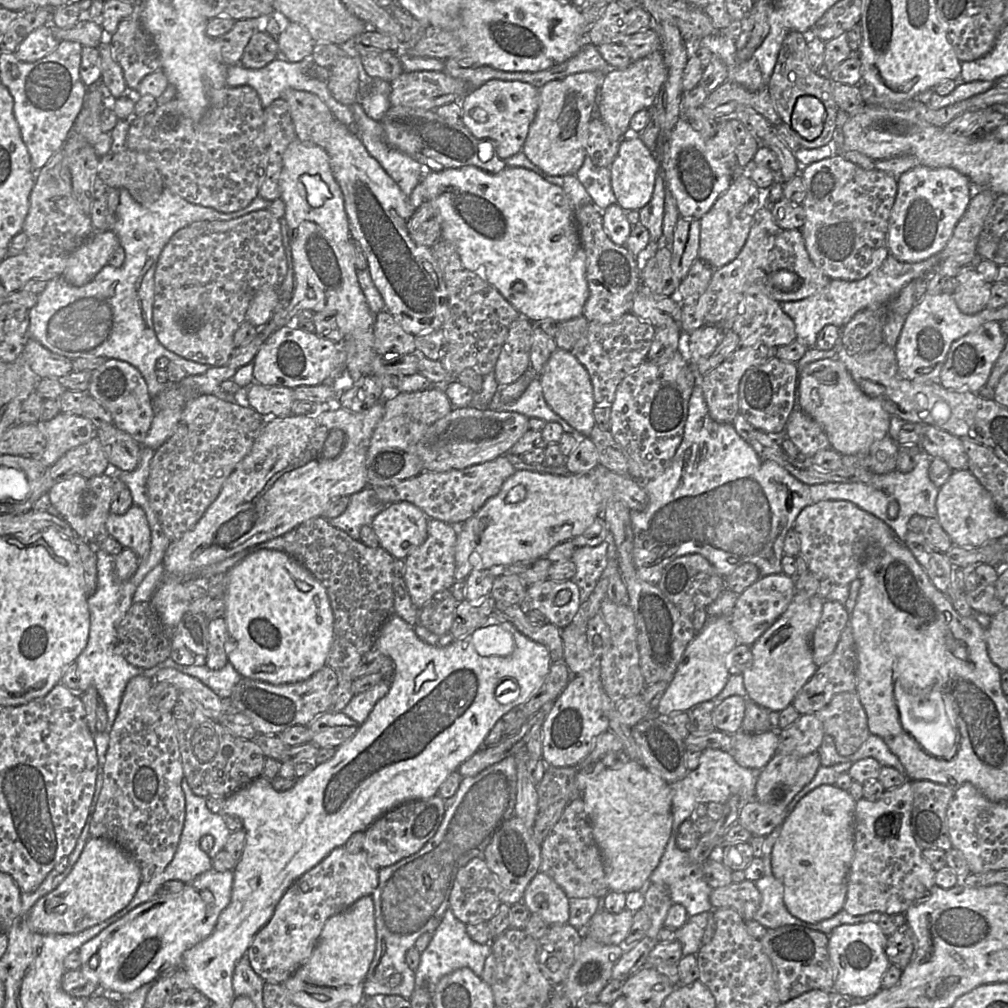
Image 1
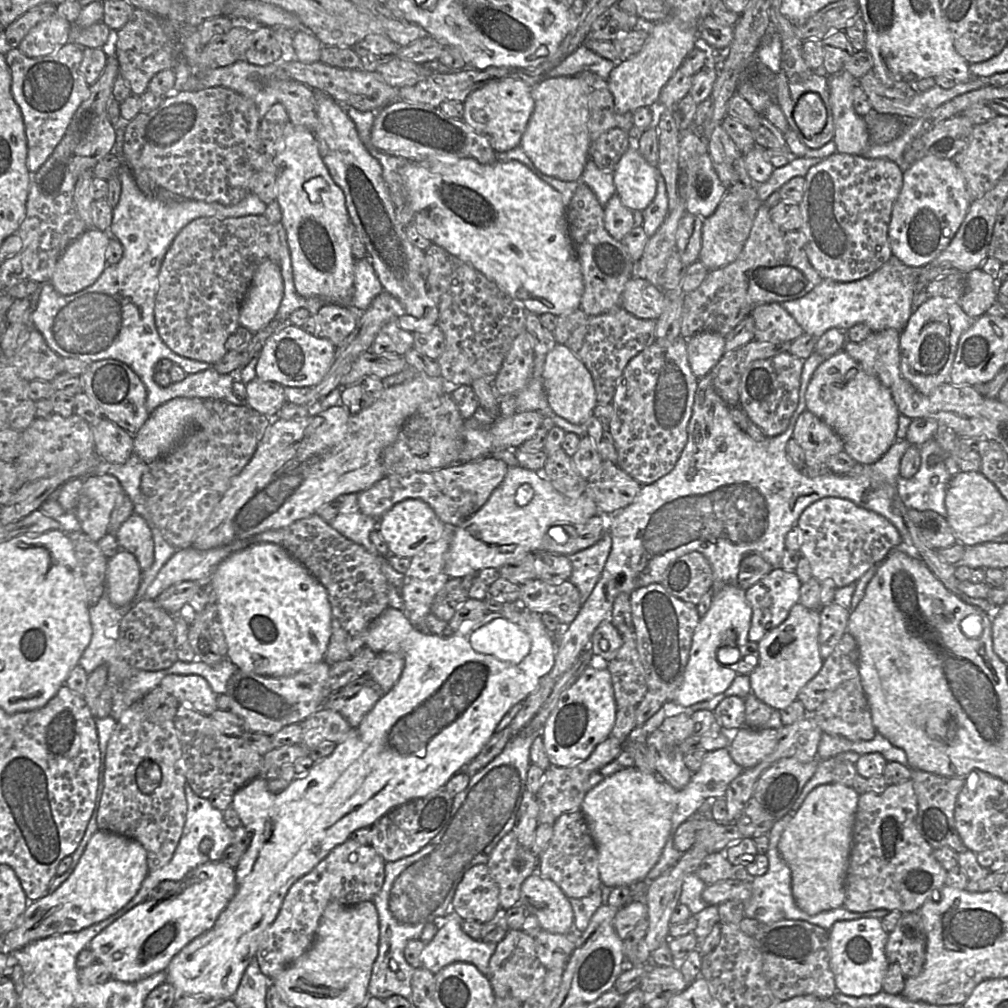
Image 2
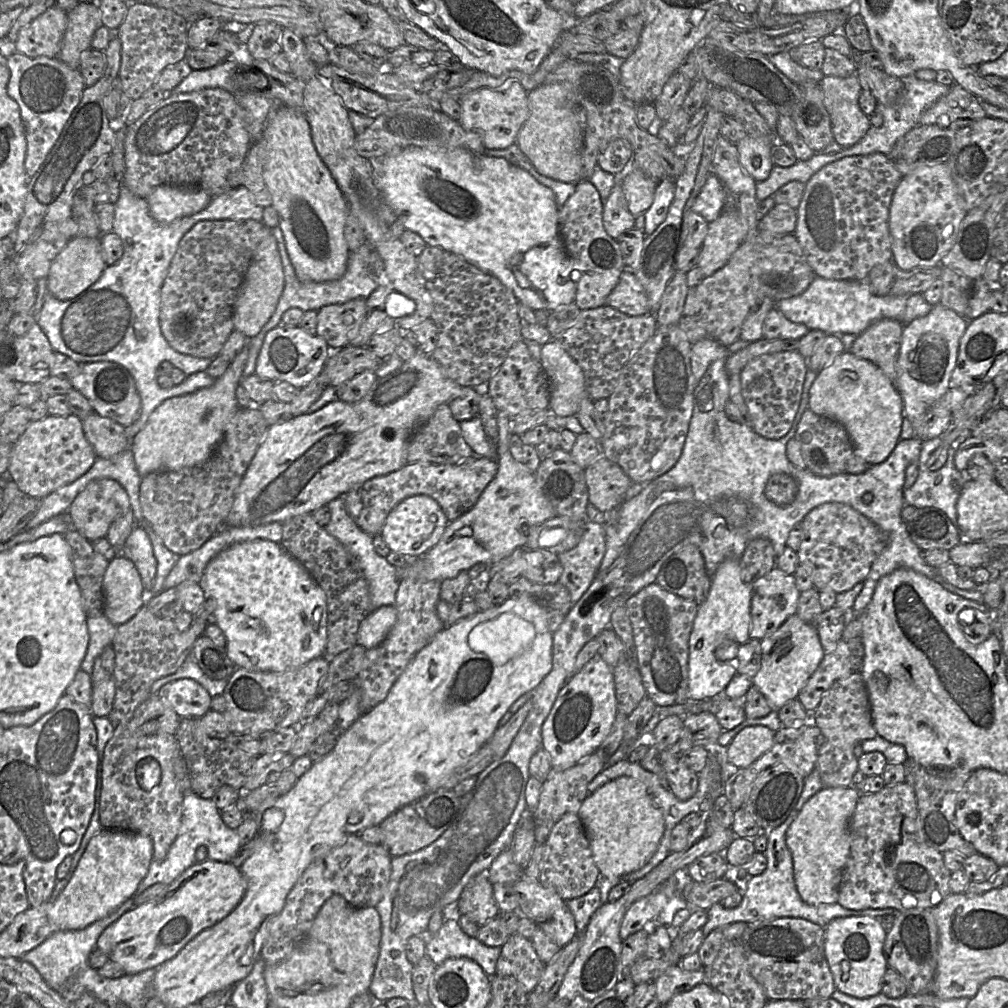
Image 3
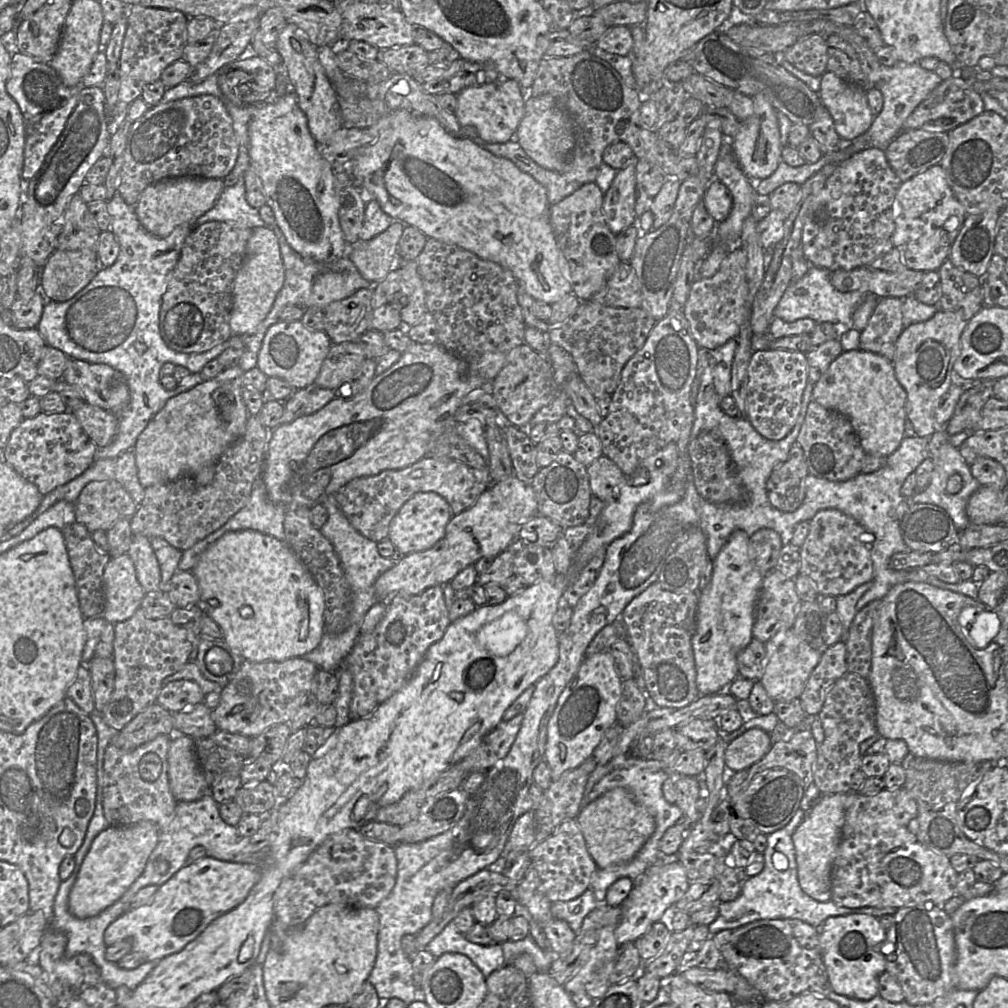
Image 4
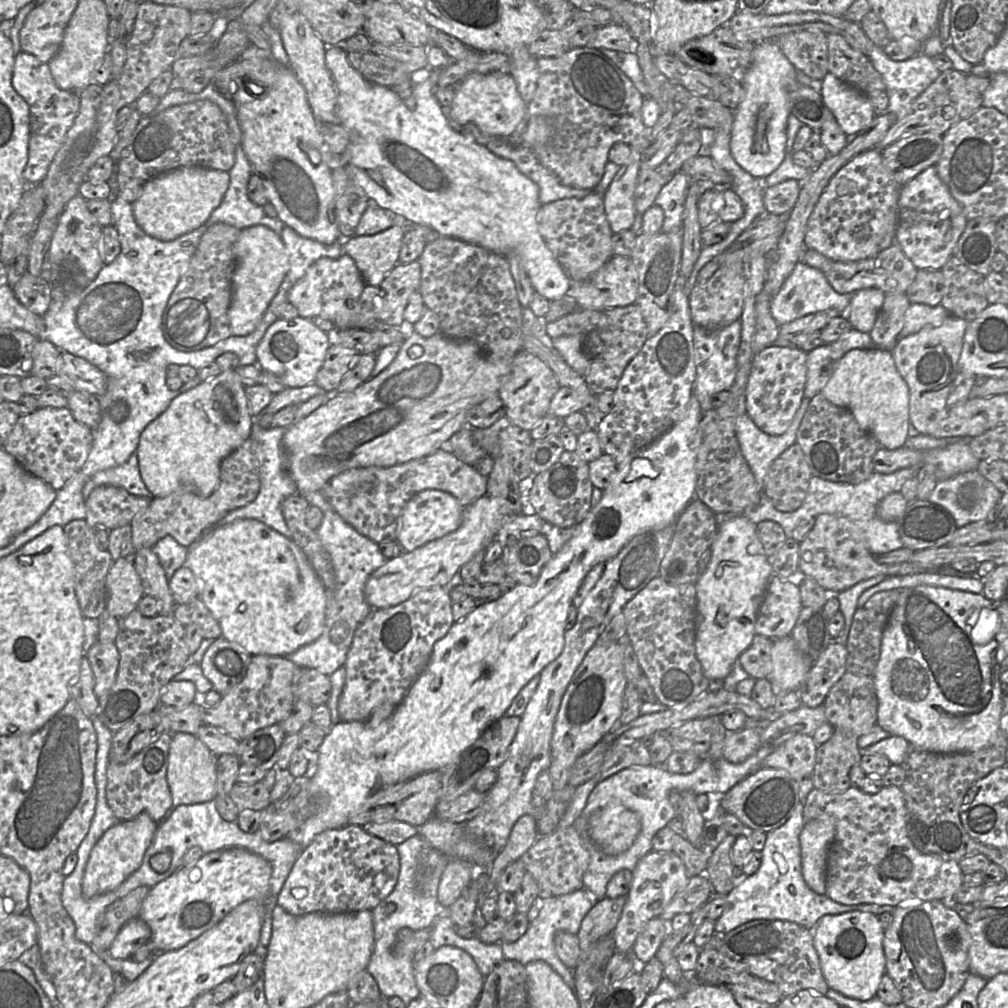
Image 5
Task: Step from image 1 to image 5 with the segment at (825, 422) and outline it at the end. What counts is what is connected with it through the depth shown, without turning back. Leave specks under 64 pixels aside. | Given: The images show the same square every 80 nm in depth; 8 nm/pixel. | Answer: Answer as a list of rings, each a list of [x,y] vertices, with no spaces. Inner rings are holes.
[[[850,350],[838,361],[820,393],[832,404],[849,410],[861,429],[874,437],[881,448],[895,450],[904,446],[909,437],[910,392],[896,367],[892,351]]]

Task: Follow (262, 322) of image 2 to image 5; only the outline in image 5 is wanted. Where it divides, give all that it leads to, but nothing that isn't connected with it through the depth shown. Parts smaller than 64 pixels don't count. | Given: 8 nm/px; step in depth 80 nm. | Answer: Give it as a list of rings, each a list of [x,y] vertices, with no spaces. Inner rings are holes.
[[[264,225],[241,229],[233,253],[235,269],[231,279],[229,324],[232,335],[246,336],[255,330],[284,280],[289,268],[288,254],[281,237]]]

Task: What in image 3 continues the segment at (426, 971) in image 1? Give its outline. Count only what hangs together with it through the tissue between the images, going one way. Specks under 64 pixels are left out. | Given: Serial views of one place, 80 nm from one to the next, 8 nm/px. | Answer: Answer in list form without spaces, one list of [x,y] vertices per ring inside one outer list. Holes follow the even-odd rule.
[[[459,917],[444,920],[441,928],[425,945],[425,955],[435,965],[450,958],[468,958],[477,963],[488,975],[495,975],[501,947],[489,947],[474,937],[466,935],[458,923]]]

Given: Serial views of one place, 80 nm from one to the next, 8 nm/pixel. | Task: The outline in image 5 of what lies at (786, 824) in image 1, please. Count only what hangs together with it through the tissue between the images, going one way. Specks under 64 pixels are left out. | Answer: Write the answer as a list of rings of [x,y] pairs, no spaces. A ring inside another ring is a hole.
[[[822,814],[806,821],[799,835],[802,876],[819,895],[826,893],[827,857],[836,832],[833,816]]]

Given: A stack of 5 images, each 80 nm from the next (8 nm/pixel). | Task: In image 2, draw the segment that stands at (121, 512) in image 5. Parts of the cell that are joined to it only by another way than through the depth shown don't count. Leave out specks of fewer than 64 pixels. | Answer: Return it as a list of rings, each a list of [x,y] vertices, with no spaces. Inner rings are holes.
[[[90,475],[84,479],[74,513],[82,531],[94,542],[109,533],[112,511],[124,494],[122,485],[113,475]]]

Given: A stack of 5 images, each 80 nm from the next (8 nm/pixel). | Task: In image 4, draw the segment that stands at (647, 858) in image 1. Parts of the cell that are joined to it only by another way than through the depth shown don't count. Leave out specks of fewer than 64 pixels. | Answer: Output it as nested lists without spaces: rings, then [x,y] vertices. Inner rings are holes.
[[[623,788],[612,789],[582,808],[577,822],[597,868],[624,865],[640,851],[655,830],[652,815]]]

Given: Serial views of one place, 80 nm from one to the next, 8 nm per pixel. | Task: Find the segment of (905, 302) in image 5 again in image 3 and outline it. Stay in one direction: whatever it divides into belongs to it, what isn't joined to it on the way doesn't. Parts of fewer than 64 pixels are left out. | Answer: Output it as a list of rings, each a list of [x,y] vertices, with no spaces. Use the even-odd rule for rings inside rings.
[[[884,318],[862,332],[850,350],[855,356],[877,365],[897,388],[897,360],[904,325]]]

